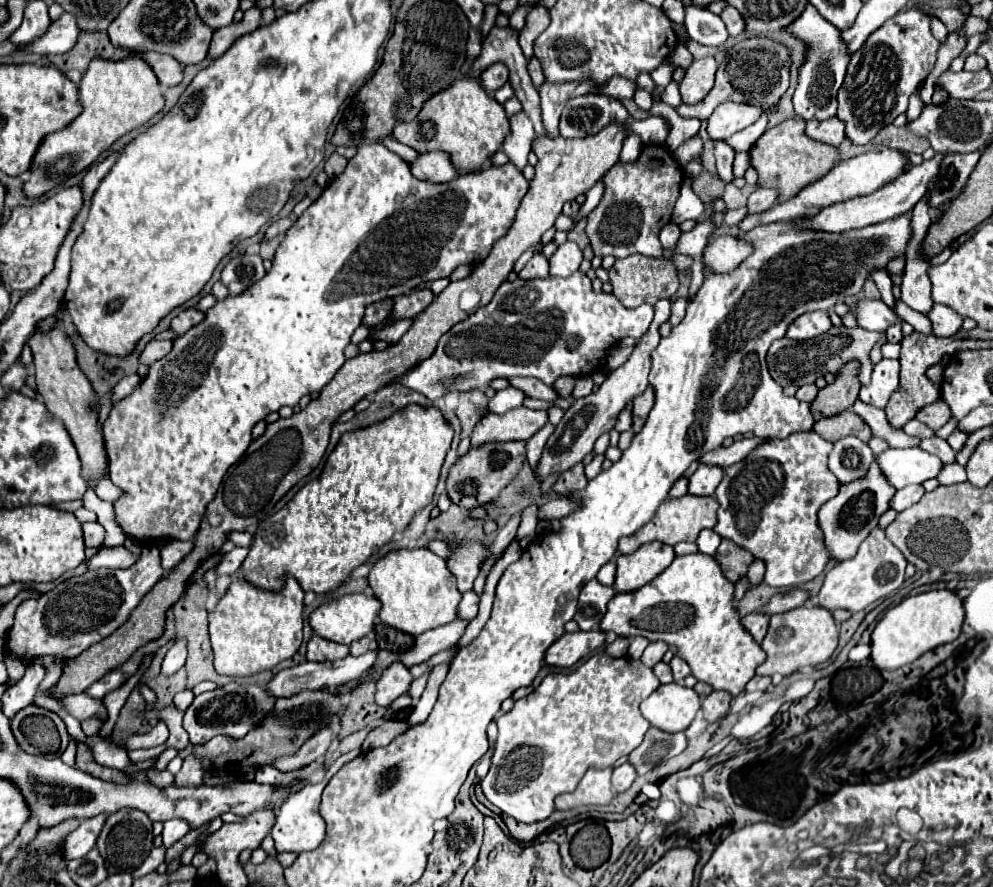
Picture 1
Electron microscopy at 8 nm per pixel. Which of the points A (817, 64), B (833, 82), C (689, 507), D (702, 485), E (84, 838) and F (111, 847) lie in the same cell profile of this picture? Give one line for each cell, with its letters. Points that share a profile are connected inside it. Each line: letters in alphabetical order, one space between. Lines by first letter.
A B
C
D
E
F

